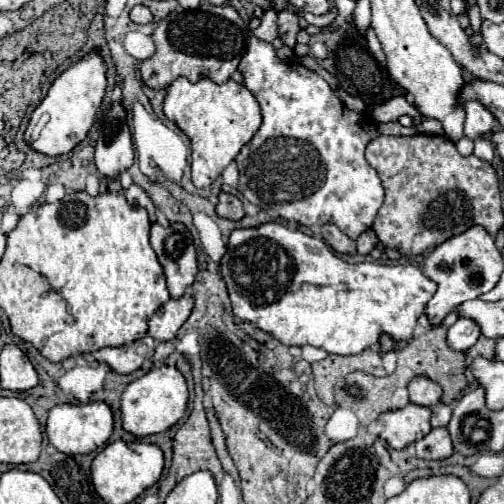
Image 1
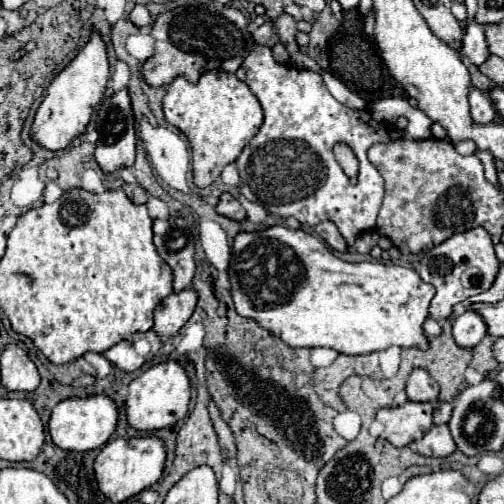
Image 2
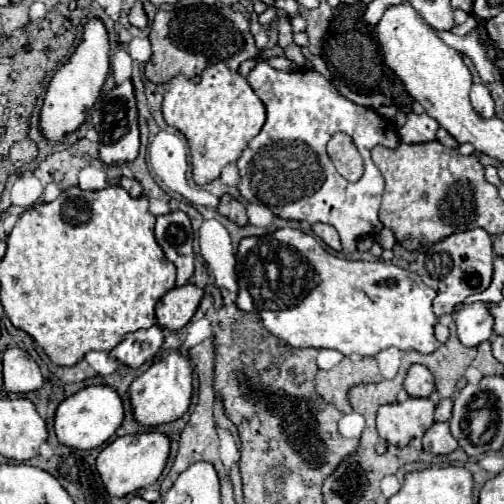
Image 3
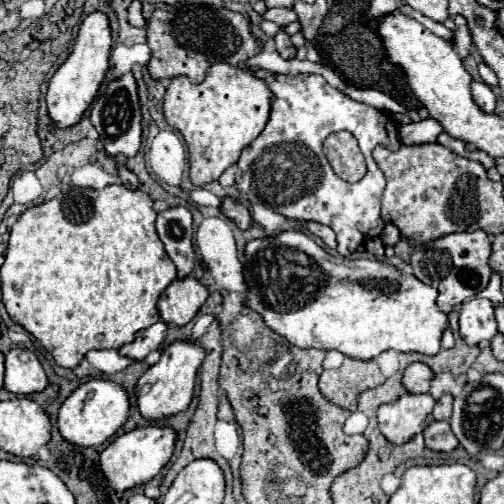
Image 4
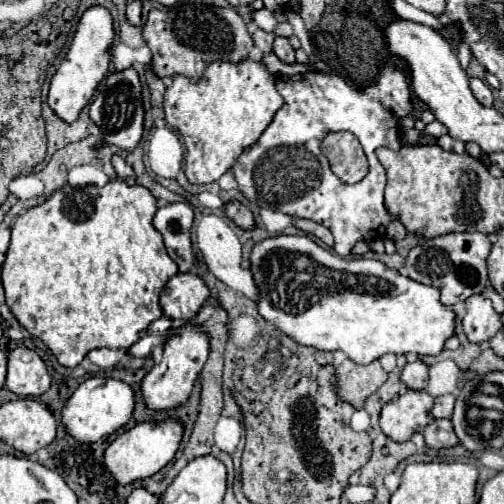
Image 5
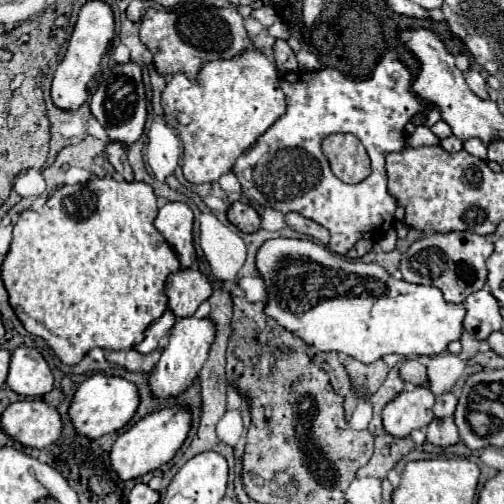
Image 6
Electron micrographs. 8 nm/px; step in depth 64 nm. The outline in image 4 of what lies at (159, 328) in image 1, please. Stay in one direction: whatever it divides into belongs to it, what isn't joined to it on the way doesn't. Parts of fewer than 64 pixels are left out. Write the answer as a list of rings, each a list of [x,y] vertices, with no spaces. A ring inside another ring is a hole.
[[[194,278],[174,280],[158,300],[160,318],[170,326],[188,324],[208,298],[208,290]]]

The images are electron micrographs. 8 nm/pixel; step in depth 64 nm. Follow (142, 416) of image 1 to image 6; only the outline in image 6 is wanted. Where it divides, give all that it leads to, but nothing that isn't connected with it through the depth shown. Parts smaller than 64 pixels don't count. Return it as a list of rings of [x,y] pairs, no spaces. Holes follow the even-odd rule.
[[[182,318],[170,332],[170,340],[168,346],[162,350],[160,362],[156,364],[156,368],[152,370],[150,378],[148,378],[148,388],[150,394],[158,400],[168,400],[174,396],[180,396],[184,390],[188,390],[194,382],[194,378],[198,376],[202,364],[208,358],[208,350],[210,344],[214,340],[214,328],[212,328],[212,320],[208,318]]]

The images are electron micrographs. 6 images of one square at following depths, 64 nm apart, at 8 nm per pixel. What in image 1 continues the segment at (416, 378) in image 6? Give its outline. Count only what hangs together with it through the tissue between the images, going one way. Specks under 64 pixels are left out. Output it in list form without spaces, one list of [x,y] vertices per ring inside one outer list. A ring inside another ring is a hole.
[[[412,380],[408,384],[408,392],[410,392],[410,402],[428,408],[438,404],[442,396],[442,388],[432,380]]]

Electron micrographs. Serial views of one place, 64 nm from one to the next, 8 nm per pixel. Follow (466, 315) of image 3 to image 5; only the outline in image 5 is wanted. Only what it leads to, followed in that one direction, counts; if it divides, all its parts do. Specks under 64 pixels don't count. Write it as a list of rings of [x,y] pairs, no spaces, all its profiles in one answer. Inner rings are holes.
[[[474,294],[466,300],[466,314],[462,318],[462,328],[470,342],[480,344],[484,340],[490,340],[496,332],[500,332],[502,324],[492,302],[482,294]]]

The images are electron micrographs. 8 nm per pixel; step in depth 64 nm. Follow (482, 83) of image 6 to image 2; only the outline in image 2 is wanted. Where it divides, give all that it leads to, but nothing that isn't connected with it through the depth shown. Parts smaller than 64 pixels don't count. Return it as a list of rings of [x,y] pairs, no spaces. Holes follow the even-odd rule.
[[[474,88],[468,96],[468,102],[470,102],[470,116],[474,124],[490,124],[494,120],[496,112],[492,108],[492,102],[482,90]]]

